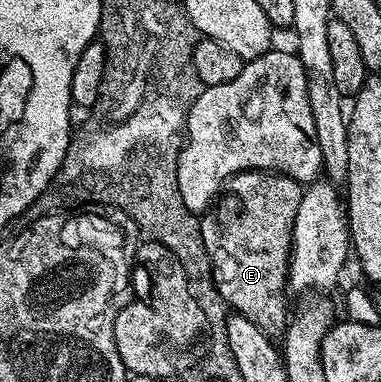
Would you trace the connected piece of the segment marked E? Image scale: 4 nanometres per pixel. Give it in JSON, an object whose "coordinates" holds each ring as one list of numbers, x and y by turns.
{"coordinates":[[248,169,227,179,225,188,238,200,238,218,217,237,207,232,206,250,210,256,212,280,231,310,248,318,267,335,281,334,288,324,286,293,290,268,290,240,294,234,296,211,302,202,303,186,282,173,264,169]]}

